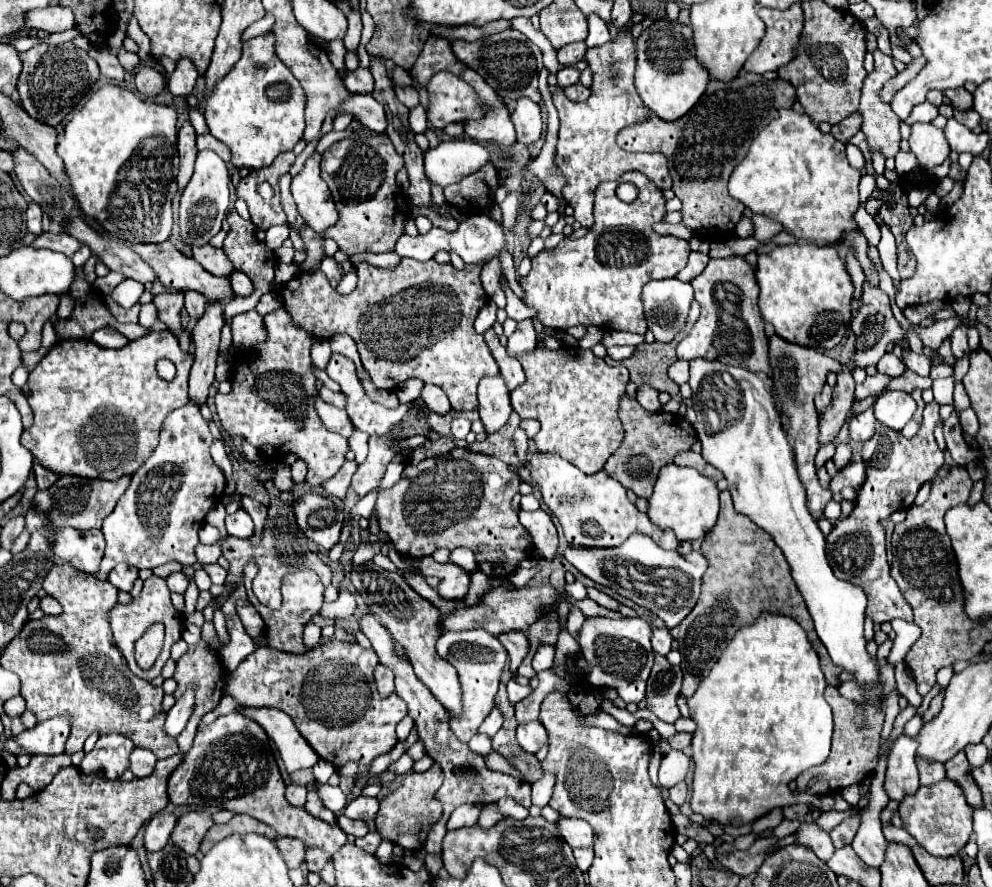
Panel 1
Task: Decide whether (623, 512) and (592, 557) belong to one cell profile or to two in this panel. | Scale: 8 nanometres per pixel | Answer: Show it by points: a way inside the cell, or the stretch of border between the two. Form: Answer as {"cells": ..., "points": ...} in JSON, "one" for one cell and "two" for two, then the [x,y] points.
{"cells":"two","points":[[569,545],[587,548],[616,548],[623,544],[623,542],[626,542],[629,536],[641,533],[650,536],[657,546],[668,551],[676,551]]}

